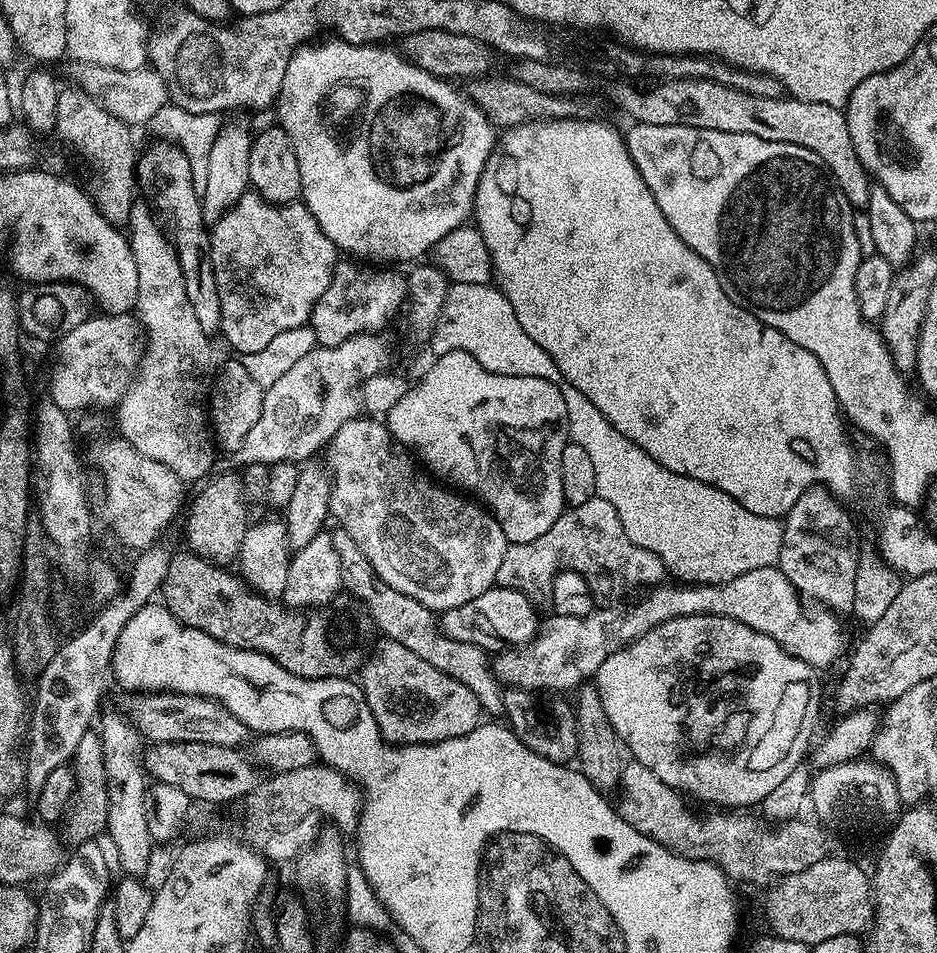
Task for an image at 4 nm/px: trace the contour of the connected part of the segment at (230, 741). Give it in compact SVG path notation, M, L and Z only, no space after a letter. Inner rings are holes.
M150 692L134 694L122 707L124 716L145 741L153 744L162 742L210 742L210 746L226 746L239 749L244 739L249 739L248 727L230 710L226 710L209 696L191 696L177 692Z

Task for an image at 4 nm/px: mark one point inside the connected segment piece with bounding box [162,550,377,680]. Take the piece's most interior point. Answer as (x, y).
(332, 641)

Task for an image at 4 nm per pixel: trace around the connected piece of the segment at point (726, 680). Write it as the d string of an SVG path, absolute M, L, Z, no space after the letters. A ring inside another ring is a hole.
M683 616L654 626L654 630L642 634L633 644L628 644L622 650L610 654L610 658L606 658L606 662L602 662L602 666L598 666L594 683L602 694L606 710L611 715L612 729L626 745L631 759L650 766L650 770L654 770L654 774L658 774L658 778L662 778L662 782L666 782L666 786L676 789L681 794L694 796L698 800L706 800L710 803L708 805L719 806L724 810L744 810L747 809L744 808L747 804L759 805L770 793L770 790L781 785L782 780L795 767L800 766L805 759L806 753L813 743L812 727L820 720L819 714L816 713L816 676L818 676L817 669L811 668L802 658L791 656L774 638L770 638L756 628L746 626L734 618L729 616Z

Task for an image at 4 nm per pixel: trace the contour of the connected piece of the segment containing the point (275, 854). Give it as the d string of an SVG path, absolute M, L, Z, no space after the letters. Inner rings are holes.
M317 762L302 770L275 773L268 779L242 801L247 839L257 852L264 855L265 860L295 861L320 835L325 827L324 820L333 820L337 824L333 825L341 833L355 833L356 824L360 821L362 793L353 781L338 770Z

